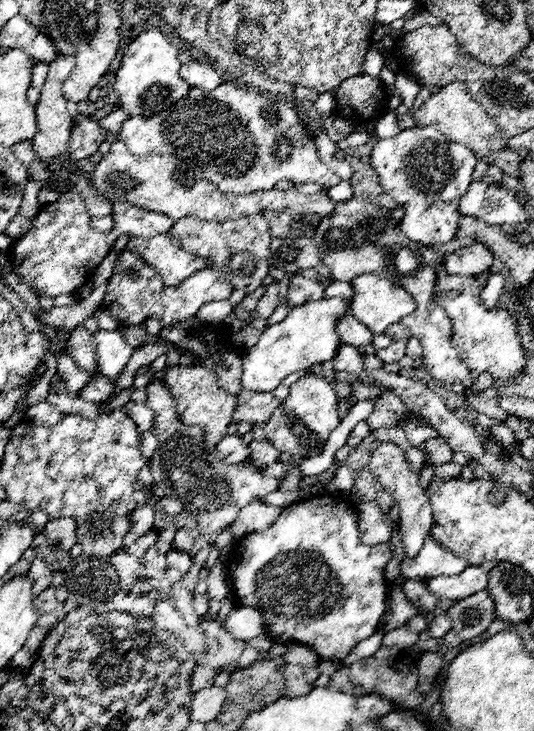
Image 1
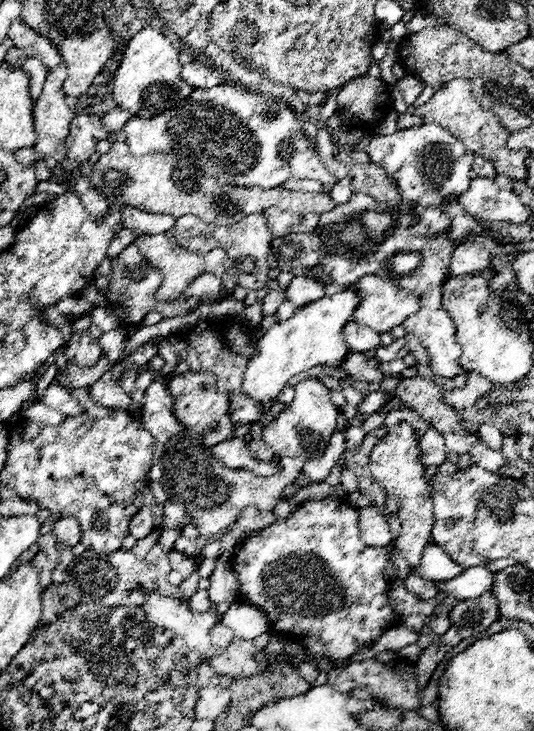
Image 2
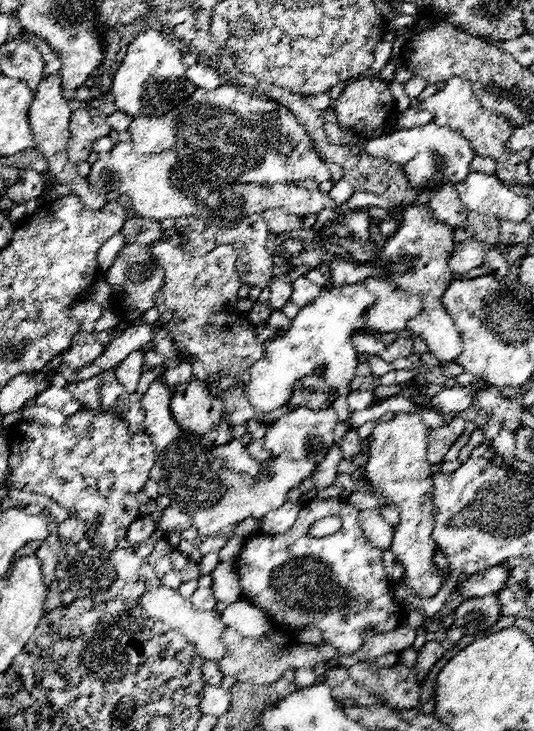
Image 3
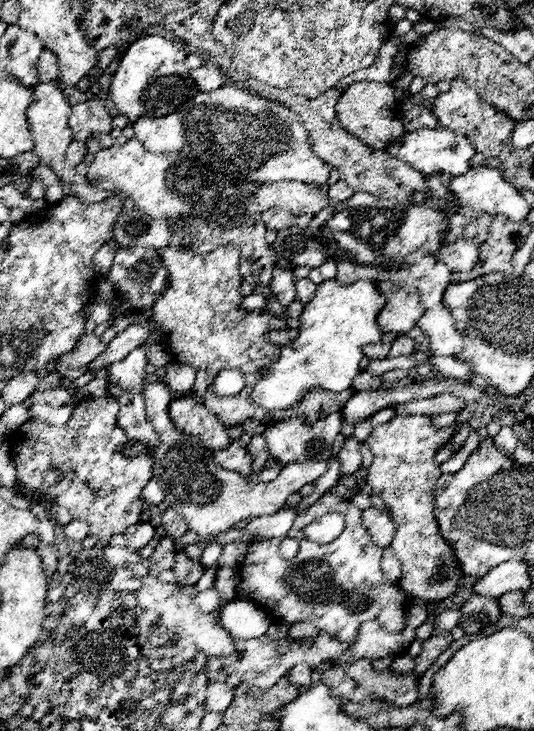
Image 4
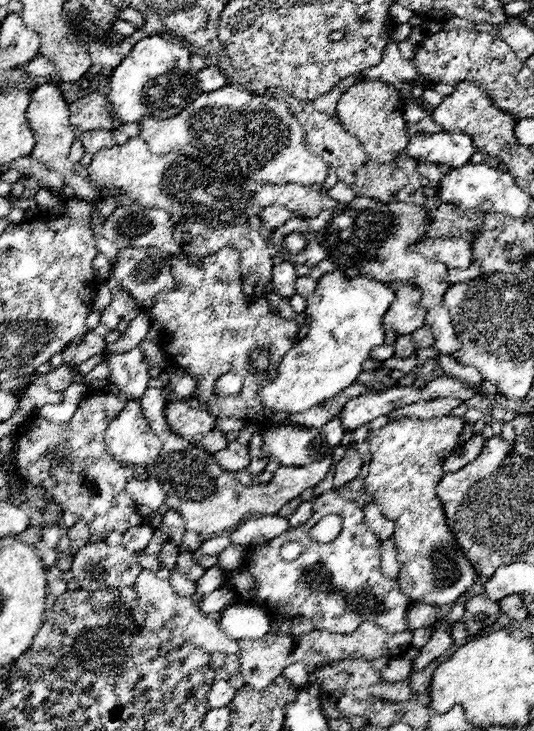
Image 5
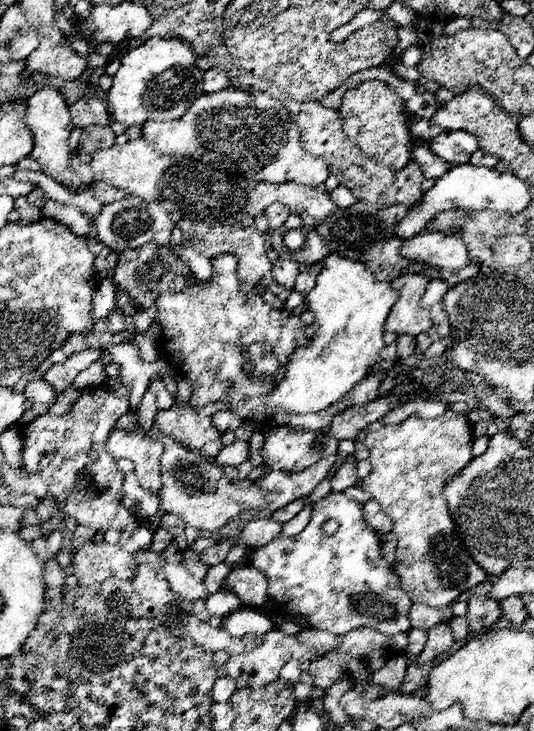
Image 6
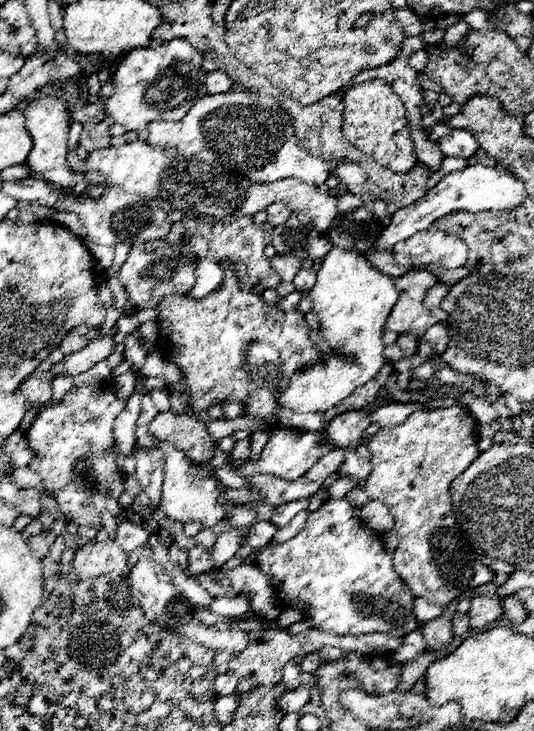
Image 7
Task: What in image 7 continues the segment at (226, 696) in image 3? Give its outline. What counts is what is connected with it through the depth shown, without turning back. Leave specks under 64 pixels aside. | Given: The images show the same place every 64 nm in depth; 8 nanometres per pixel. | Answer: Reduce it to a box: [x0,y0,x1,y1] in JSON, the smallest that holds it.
[214,674,238,696]

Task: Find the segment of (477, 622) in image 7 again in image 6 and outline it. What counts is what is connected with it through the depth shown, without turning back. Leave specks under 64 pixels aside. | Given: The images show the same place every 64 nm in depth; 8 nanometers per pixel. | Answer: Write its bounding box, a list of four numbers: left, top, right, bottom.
[466,596,500,632]

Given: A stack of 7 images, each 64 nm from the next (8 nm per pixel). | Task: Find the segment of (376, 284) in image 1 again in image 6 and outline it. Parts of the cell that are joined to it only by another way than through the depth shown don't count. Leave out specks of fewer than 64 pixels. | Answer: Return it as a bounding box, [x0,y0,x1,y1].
[384,274,432,336]

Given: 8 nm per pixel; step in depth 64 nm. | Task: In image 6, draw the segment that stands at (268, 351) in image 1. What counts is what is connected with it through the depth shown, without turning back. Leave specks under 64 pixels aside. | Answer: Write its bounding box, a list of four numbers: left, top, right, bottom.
[266,254,398,414]

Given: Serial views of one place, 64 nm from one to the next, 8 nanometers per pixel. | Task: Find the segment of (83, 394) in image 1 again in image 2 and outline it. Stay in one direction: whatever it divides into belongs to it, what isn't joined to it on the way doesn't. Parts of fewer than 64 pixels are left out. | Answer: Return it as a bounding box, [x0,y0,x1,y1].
[90,372,134,416]

